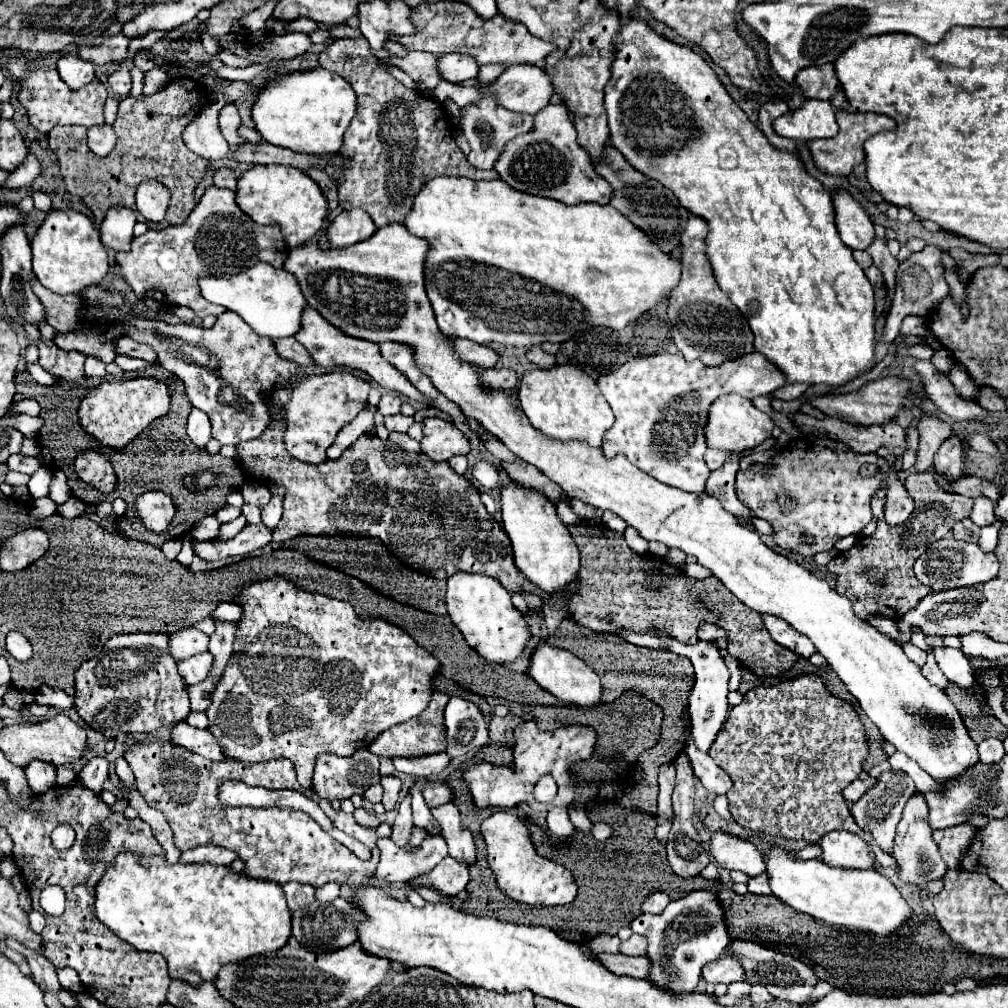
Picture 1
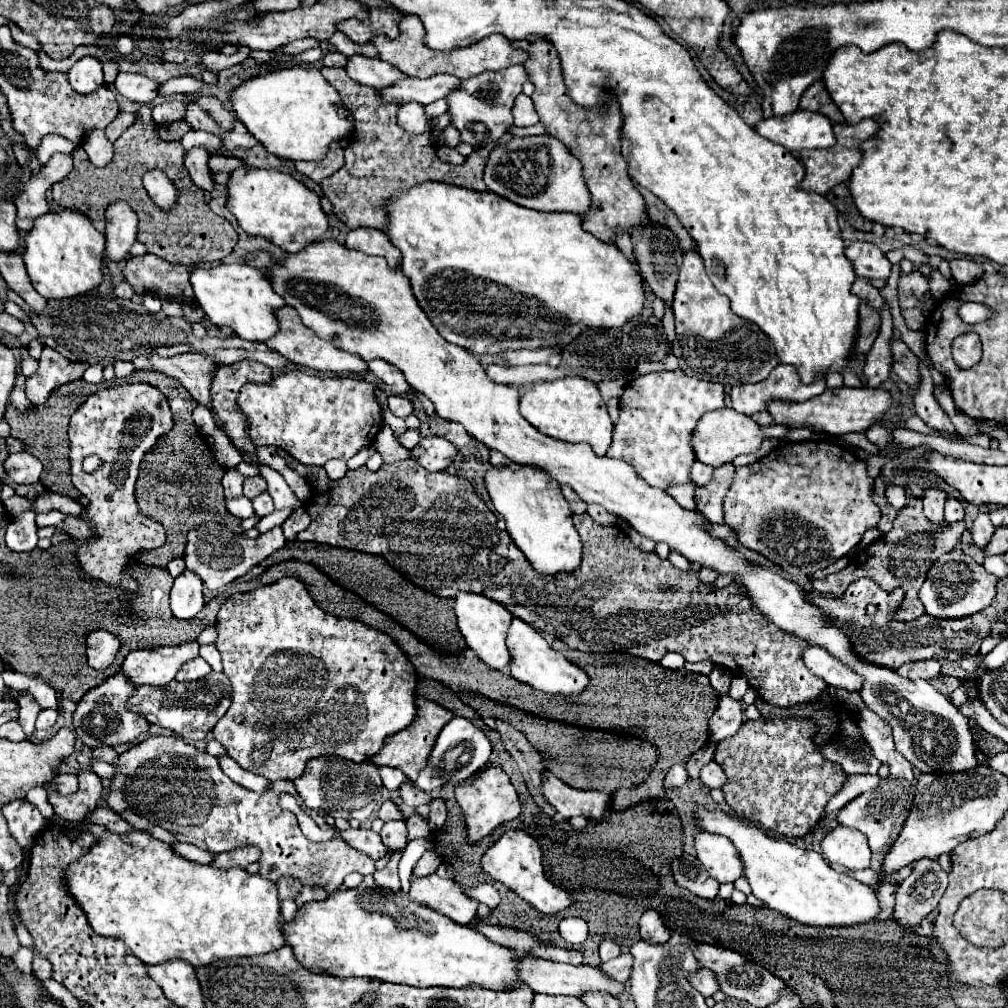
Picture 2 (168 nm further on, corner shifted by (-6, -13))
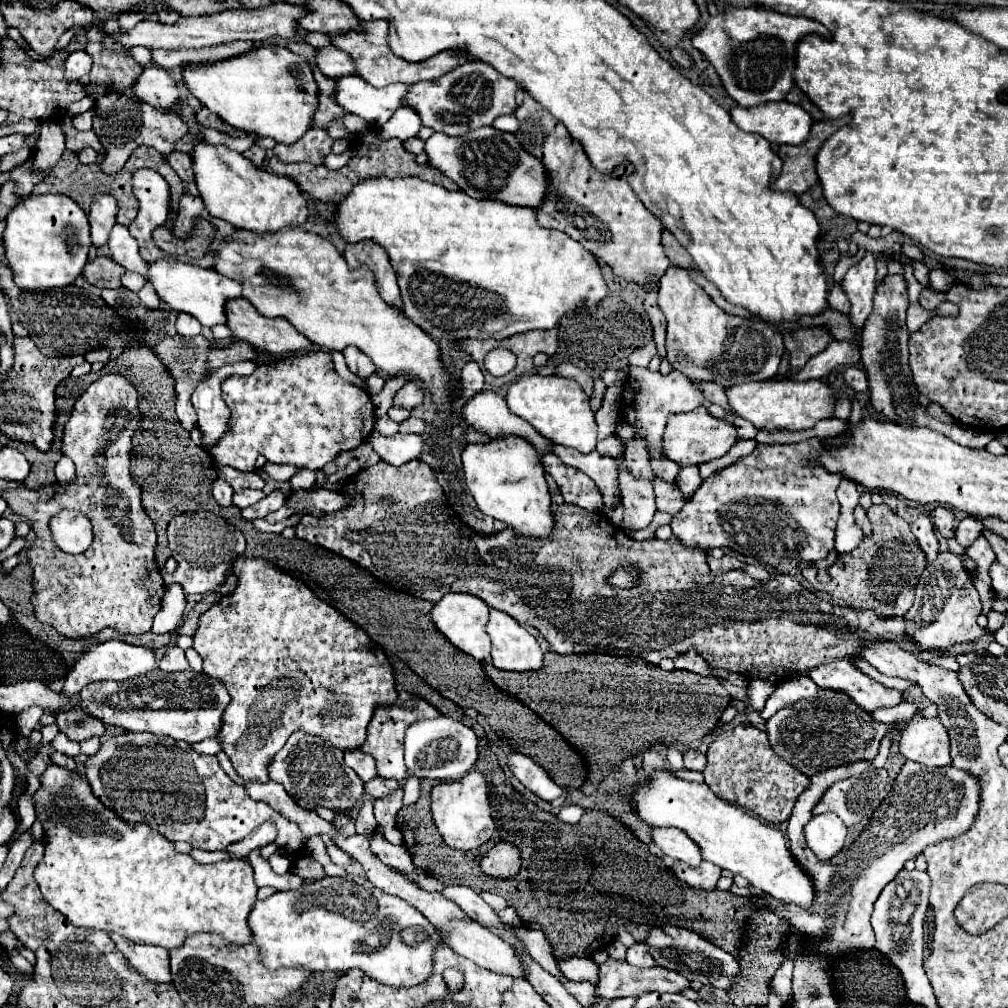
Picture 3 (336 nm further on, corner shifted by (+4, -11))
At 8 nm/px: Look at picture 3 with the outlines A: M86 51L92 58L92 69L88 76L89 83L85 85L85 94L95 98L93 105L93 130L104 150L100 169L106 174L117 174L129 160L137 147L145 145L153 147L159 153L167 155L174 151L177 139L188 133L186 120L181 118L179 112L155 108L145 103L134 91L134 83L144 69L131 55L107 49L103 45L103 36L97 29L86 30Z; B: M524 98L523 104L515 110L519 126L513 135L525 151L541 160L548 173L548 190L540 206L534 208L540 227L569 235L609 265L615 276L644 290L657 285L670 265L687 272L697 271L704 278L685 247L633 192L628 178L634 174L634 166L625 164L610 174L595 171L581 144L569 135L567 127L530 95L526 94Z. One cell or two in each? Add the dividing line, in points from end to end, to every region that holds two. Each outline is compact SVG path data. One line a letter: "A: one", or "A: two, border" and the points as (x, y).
A: one
B: two, border (664, 228), (661, 232), (661, 241), (664, 253), (671, 264)

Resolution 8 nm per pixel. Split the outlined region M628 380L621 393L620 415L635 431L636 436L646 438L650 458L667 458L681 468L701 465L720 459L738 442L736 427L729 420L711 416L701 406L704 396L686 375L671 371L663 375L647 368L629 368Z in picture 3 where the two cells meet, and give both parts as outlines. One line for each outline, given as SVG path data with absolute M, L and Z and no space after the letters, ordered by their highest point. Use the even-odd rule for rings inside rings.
M630 366L628 375L625 389L621 393L620 415L633 428L636 436L646 438L650 458L664 458L662 436L667 419L676 413L693 411L700 407L704 396L686 375L674 370L663 375L660 371L654 373L647 368Z
M704 406L693 411L676 413L669 416L662 436L664 458L677 463L681 468L690 465L701 465L714 459L720 459L738 442L736 427L729 420L720 420L709 414Z

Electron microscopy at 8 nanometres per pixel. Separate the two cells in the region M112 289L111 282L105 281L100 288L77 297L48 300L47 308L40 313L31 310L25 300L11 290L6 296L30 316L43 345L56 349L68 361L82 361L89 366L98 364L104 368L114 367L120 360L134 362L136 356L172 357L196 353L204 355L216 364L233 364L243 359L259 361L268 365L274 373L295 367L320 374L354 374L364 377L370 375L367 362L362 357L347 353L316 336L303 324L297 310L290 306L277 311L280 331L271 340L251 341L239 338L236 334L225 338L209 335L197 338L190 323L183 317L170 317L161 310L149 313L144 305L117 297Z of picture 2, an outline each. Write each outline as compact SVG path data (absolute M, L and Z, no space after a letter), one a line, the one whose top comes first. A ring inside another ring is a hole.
M105 281L100 288L77 297L48 300L47 308L40 313L31 310L25 300L11 290L6 296L30 316L32 325L37 329L39 341L56 349L68 361L82 361L89 366L98 364L106 368L114 367L120 360L134 362L136 356L172 357L196 353L216 364L233 364L243 359L259 361L268 365L274 373L293 367L292 362L270 349L265 342L242 339L236 334L225 338L209 335L197 338L190 323L183 317L170 317L161 310L149 313L144 305L117 297L112 289L111 282Z
M290 306L281 308L277 311L276 317L279 320L280 331L271 340L264 341L265 345L275 350L276 353L281 353L283 358L292 362L293 367L320 374L354 374L369 377L370 371L367 362L362 357L347 353L316 336L307 325L303 324L299 313L294 308Z

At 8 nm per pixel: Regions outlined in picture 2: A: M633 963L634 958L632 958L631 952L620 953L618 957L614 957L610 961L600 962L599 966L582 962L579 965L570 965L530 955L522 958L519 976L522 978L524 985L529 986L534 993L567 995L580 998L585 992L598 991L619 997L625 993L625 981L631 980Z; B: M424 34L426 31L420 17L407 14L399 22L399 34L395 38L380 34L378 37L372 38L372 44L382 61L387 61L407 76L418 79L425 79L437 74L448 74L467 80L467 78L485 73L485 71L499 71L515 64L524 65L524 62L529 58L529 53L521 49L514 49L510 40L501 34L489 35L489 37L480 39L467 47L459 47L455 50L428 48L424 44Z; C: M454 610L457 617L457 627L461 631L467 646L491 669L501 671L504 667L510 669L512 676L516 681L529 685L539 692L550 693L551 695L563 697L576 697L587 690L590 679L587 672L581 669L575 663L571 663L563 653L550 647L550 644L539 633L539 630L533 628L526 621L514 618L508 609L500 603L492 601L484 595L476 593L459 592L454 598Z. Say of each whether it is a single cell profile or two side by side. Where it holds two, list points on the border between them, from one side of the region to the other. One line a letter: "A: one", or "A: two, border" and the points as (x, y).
A: two, border (599, 966), (609, 977), (624, 982)
B: one
C: two, border (514, 618), (508, 626), (505, 640), (506, 647), (510, 653), (508, 667)

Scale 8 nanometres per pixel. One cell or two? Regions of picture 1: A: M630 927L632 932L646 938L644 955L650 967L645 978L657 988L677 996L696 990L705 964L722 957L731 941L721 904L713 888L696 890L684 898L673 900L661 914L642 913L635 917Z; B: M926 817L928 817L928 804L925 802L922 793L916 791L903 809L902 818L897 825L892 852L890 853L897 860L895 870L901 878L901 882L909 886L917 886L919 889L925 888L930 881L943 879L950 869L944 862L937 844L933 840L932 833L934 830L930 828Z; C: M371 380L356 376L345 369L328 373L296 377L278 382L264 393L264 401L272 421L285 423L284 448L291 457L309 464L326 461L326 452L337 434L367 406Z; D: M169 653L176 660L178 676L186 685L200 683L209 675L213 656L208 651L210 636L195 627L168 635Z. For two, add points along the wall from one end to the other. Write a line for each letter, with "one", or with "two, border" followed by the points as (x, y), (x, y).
A: one
B: one
C: one
D: two, border (207, 651), (198, 652), (176, 661)

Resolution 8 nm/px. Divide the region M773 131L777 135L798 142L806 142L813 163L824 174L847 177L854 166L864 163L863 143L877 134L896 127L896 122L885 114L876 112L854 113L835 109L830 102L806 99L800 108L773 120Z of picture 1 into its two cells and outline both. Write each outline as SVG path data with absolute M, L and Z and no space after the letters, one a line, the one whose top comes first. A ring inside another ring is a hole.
M806 99L800 108L773 120L773 131L796 143L833 138L839 129L835 112L836 109L830 102Z
M836 109L835 119L839 125L836 136L828 139L814 139L806 144L815 166L824 174L833 176L847 177L854 166L865 161L863 153L865 140L873 134L893 130L896 127L896 122L892 118L885 116L885 114L876 114L876 112L854 113L853 111Z

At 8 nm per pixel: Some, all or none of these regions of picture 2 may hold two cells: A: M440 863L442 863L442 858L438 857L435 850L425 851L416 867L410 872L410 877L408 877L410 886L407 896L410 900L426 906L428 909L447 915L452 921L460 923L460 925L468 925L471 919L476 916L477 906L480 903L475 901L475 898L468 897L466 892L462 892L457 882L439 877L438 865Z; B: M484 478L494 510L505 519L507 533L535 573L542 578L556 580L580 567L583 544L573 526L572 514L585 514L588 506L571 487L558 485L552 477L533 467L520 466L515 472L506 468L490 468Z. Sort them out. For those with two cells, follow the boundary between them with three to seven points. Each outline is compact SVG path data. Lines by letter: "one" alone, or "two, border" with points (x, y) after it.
A: two, border (412, 871), (418, 877), (425, 876), (430, 872), (437, 872)
B: two, border (560, 486), (561, 494), (572, 513)

